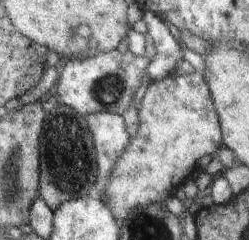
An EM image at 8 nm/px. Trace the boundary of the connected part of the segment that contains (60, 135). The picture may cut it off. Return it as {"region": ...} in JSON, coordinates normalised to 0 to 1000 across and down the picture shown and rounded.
{"region":[[[257,433],[217,442],[185,475],[185,550],[169,550],[169,833],[225,883],[281,833],[373,808],[390,746],[386,604],[373,596],[373,554],[361,550],[353,504]]]}

